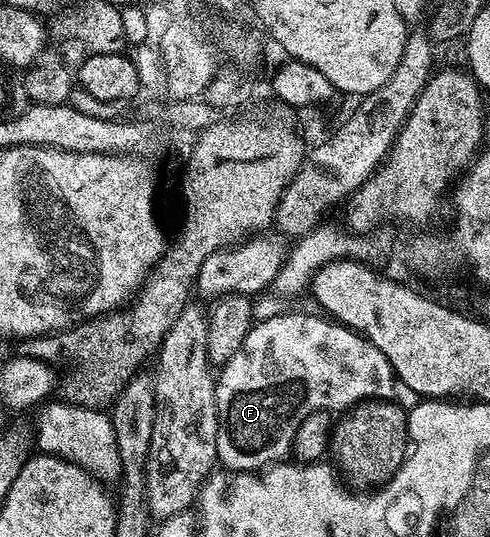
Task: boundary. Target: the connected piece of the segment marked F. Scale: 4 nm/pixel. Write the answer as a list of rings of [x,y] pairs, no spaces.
[[[289,312],[255,321],[248,336],[244,336],[244,344],[240,344],[238,351],[221,367],[216,381],[218,462],[227,470],[251,472],[281,463],[285,459],[282,457],[293,451],[294,437],[300,424],[304,424],[304,420],[308,420],[308,416],[317,410],[346,412],[359,403],[390,400],[395,397],[396,387],[392,364],[388,364],[384,352],[380,352],[376,344],[349,326],[343,326],[341,322],[301,312]]]

